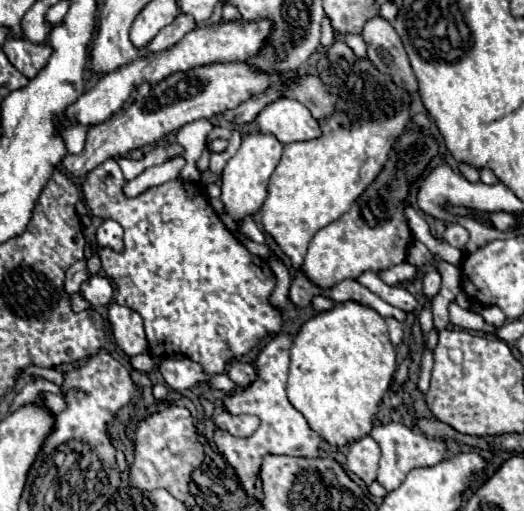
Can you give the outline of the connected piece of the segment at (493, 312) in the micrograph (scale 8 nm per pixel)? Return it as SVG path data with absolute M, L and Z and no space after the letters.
M486 306L480 314L482 314L484 320L486 320L488 324L492 324L492 326L502 326L502 324L506 322L506 316L504 316L504 312L502 312L498 306Z

